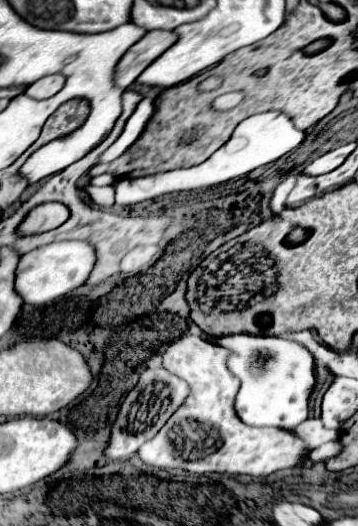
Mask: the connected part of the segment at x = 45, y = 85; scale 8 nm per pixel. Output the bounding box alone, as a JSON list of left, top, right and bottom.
[25,75,65,101]

